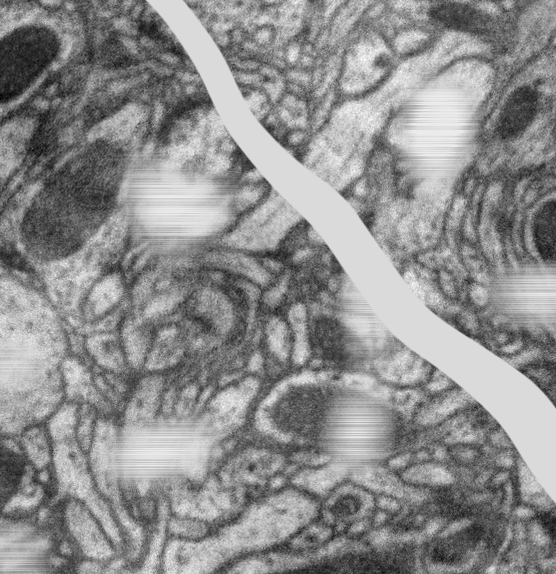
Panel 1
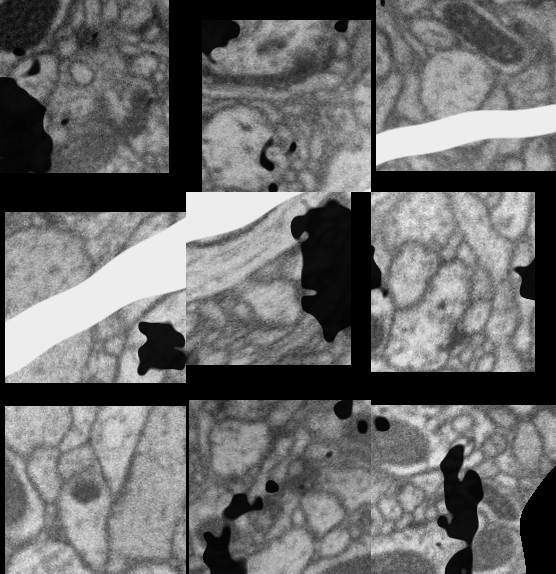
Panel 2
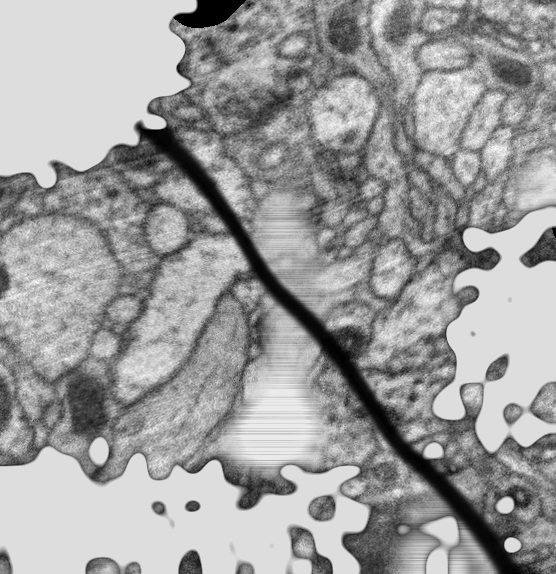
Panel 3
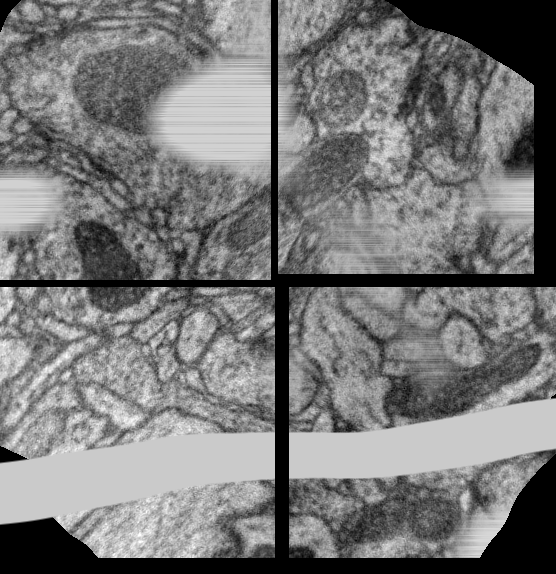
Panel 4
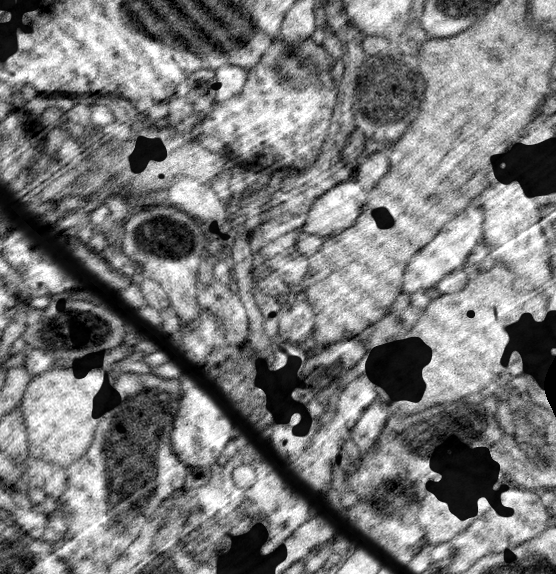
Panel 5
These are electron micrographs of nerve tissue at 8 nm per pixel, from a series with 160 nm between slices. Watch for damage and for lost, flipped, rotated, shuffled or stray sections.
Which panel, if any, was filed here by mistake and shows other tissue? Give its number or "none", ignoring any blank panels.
4

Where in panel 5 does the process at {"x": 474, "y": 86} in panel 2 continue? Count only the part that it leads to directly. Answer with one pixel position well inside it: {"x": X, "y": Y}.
{"x": 59, "y": 410}

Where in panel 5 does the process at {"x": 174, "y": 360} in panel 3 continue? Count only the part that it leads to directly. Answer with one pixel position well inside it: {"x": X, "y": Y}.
{"x": 448, "y": 251}

